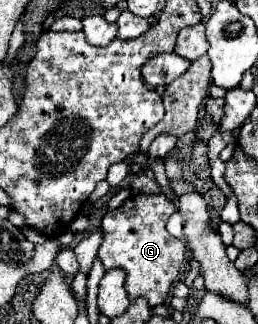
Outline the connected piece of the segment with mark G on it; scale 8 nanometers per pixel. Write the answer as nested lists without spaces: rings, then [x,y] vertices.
[[[136,193],[118,209],[108,211],[102,219],[104,239],[98,249],[98,257],[106,269],[124,269],[128,297],[142,297],[150,307],[162,305],[166,301],[172,285],[180,279],[186,261],[186,243],[181,239],[185,221],[179,211],[174,211],[174,203],[168,201],[162,193]]]

